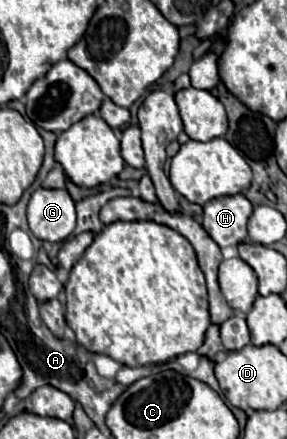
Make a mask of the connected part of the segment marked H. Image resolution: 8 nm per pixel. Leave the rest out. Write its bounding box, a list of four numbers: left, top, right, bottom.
[202,194,252,246]

